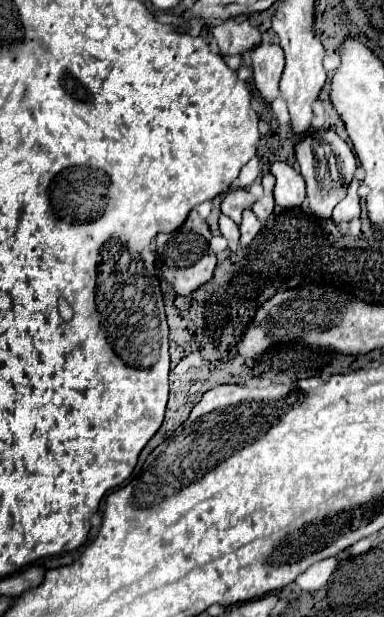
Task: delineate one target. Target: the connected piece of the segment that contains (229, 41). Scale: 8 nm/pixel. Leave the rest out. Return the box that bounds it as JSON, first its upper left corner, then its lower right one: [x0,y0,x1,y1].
[211,21,261,55]

